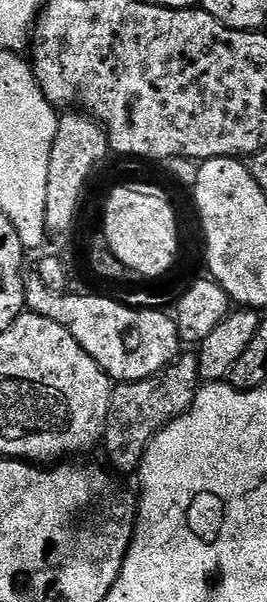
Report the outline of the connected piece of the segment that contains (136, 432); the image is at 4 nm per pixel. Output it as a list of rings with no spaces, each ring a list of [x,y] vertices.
[[[181,353],[170,365],[162,368],[146,380],[134,380],[113,385],[110,396],[110,412],[106,416],[102,451],[108,462],[120,474],[135,475],[140,469],[146,448],[153,436],[168,426],[178,416],[192,407],[197,390],[201,389],[202,379],[196,354]]]

